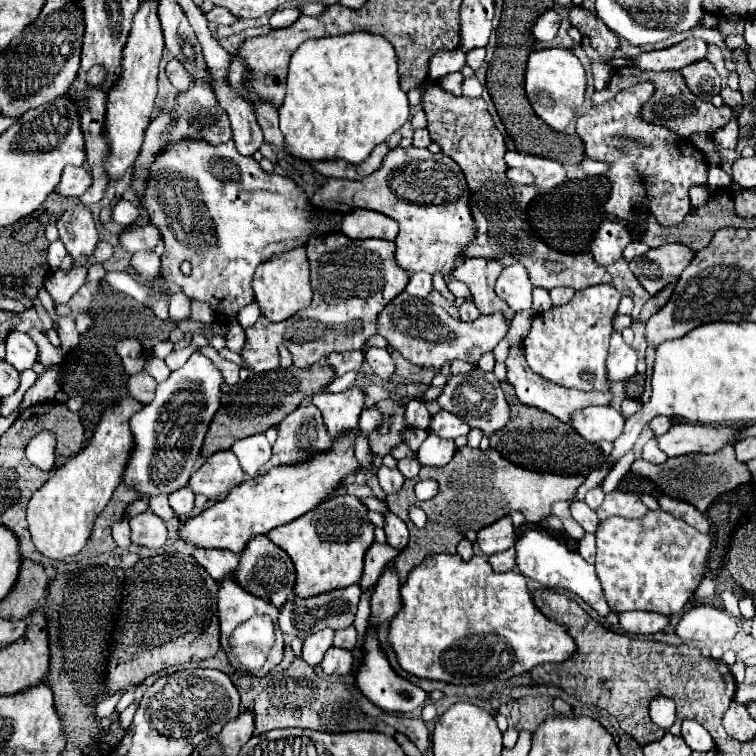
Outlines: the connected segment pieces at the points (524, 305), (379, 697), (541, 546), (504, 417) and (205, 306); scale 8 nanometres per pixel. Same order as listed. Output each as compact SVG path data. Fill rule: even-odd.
M520 264L506 266L496 280L496 294L508 302L514 312L528 310L532 306L532 282L528 270Z
M370 628L368 634L366 634L366 640L364 640L364 662L356 674L356 686L358 690L370 700L374 702L376 706L388 710L388 712L400 712L400 714L408 714L408 712L414 712L418 706L424 704L424 700L428 698L428 694L414 686L412 682L400 678L388 664L380 644L378 644L378 638L376 638L376 632Z
M530 530L526 532L518 542L516 542L516 552L518 552L518 570L524 576L530 576L538 580L544 588L564 588L580 596L584 602L588 602L600 616L610 614L610 606L602 594L602 584L596 574L596 568L582 560L578 552L570 552L562 542L558 542L554 536L548 532L538 532Z
M476 368L474 372L478 372L478 380L472 376L466 376L466 374L450 376L444 392L438 398L438 404L442 410L454 412L454 414L460 414L462 418L466 418L466 422L472 428L480 428L486 436L492 436L496 430L506 426L506 422L510 420L510 406L504 398L504 392L500 388L498 378L494 376L494 372L482 372L480 368Z
M191 299L191 321L211 323L215 320L216 314L208 303L198 302Z

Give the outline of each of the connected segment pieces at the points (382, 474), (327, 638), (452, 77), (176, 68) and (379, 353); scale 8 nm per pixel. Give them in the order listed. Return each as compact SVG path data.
M382 466L380 472L378 472L378 482L380 482L380 488L386 494L392 494L392 492L398 492L402 488L404 476L400 474L398 468L386 468L386 466Z
M324 628L324 630L316 632L316 634L310 634L304 640L302 660L308 662L310 666L318 666L322 662L322 656L326 654L326 650L332 646L332 638L334 638L332 628Z
M452 72L452 74L442 76L442 78L438 80L438 84L440 84L444 90L452 92L452 94L462 94L462 80L464 80L464 76L462 76L460 72Z
M174 58L168 62L166 66L166 76L170 78L170 82L174 84L174 88L180 90L188 90L188 86L192 84L192 76L188 76L188 72L184 70L184 66Z
M366 346L364 356L366 356L366 362L370 364L370 368L374 370L374 374L378 374L380 378L390 380L394 376L396 368L394 368L394 362L392 362L388 350L374 348L374 346Z

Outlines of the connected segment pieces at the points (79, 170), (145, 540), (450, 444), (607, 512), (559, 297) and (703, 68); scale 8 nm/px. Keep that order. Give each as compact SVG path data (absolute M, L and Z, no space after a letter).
M66 166L62 172L62 180L56 186L56 190L62 196L82 196L84 190L88 190L88 186L92 184L92 176L84 166Z
M150 510L136 514L132 518L128 518L130 522L130 540L136 546L144 546L144 548L162 548L166 544L168 538L168 530L162 518L158 518L156 514L152 514Z
M430 434L418 450L418 460L422 466L446 466L456 452L454 440L444 440L436 434Z
M610 492L606 494L602 506L596 510L600 520L606 520L610 516L622 516L622 518L642 518L648 512L648 508L642 504L640 496L634 492Z
M554 288L552 290L552 304L554 306L562 306L566 302L570 302L574 298L574 290L568 290L568 288Z
M698 60L694 64L684 66L680 72L688 82L688 88L692 90L692 94L708 100L720 94L720 76L714 70L710 60Z

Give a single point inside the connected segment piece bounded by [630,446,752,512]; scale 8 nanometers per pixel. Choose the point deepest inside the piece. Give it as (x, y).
(697, 479)

